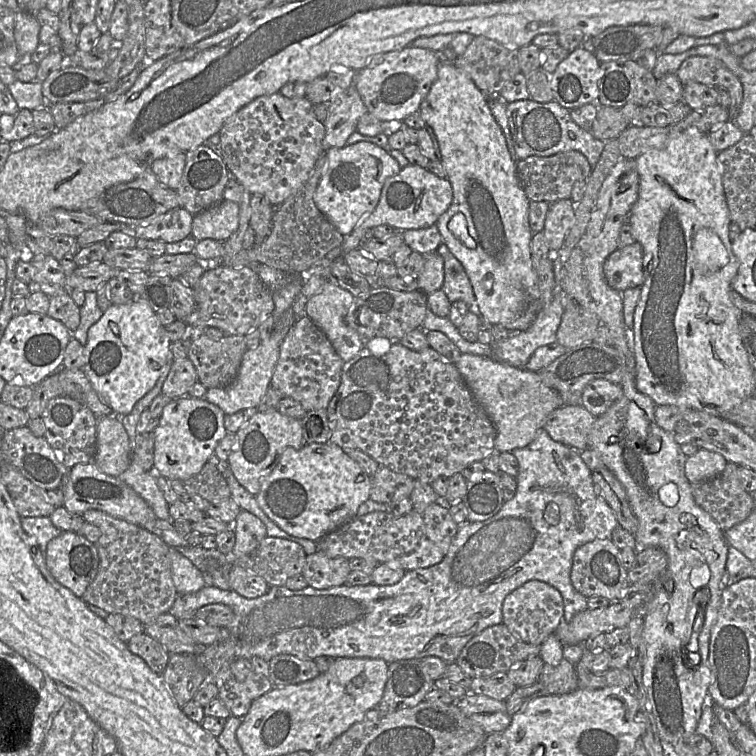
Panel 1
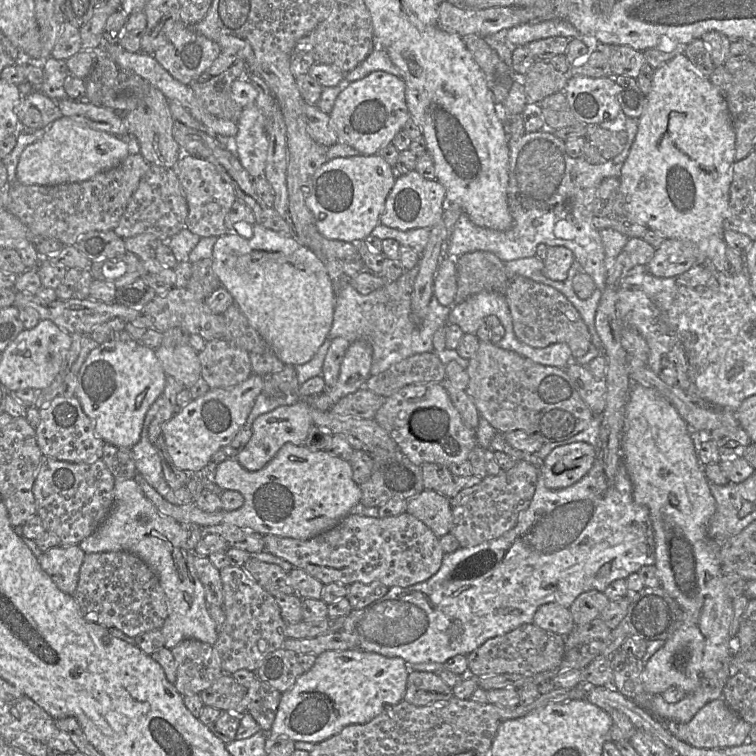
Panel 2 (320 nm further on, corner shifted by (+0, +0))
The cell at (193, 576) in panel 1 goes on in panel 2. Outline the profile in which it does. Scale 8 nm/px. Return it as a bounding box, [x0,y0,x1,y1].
[78,479,218,650]

